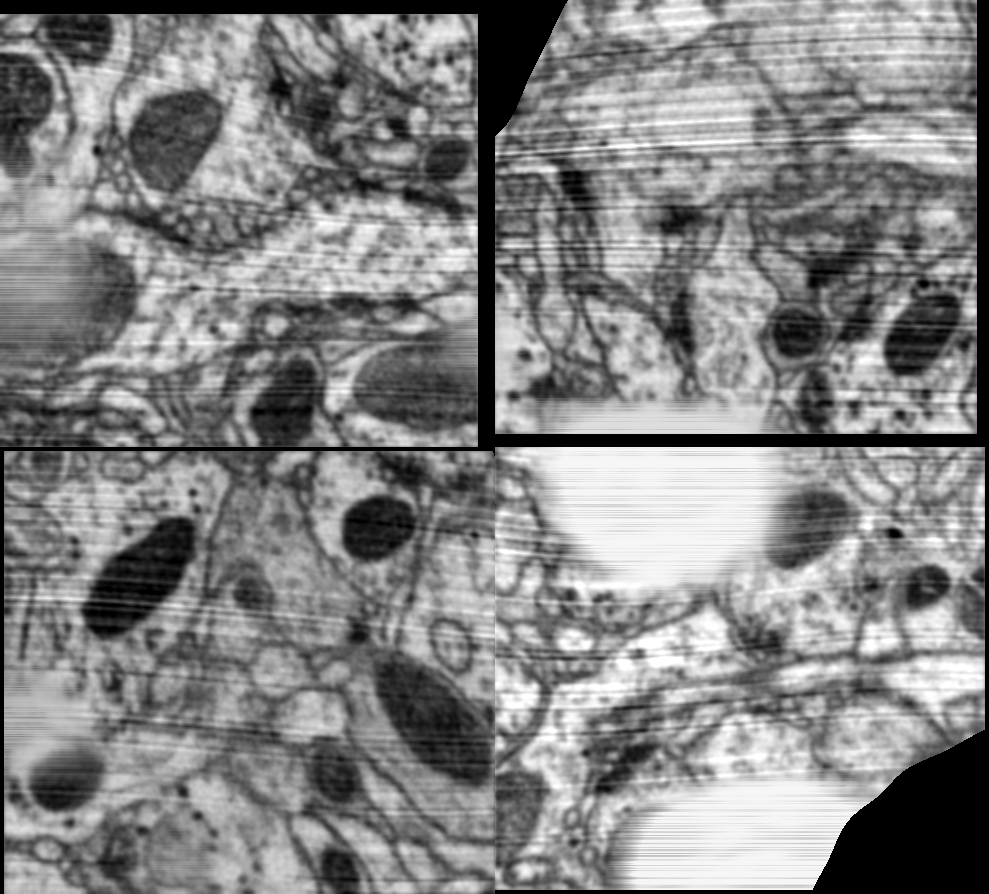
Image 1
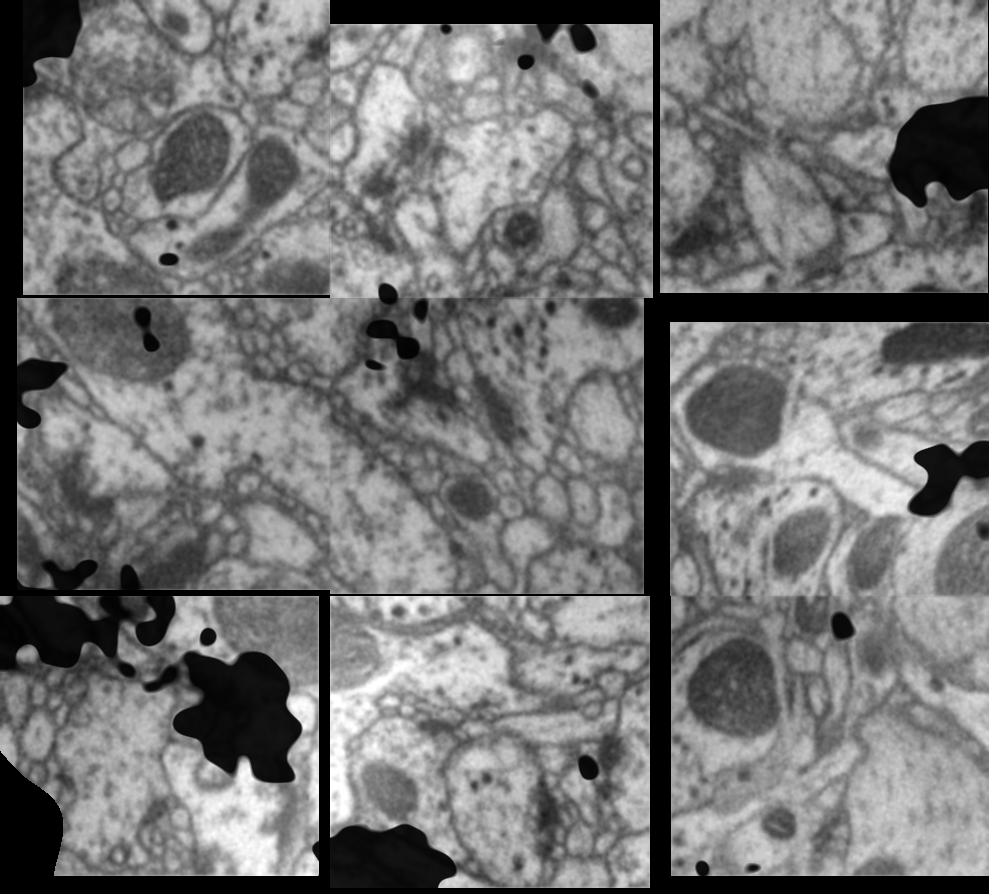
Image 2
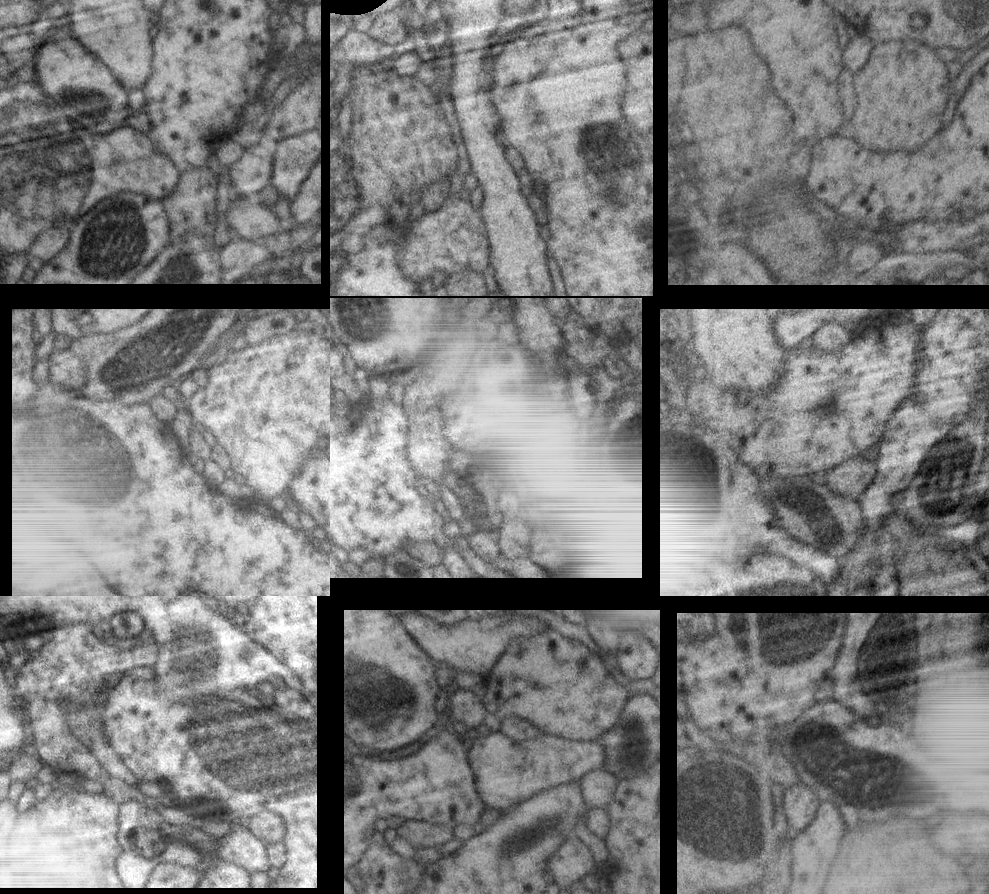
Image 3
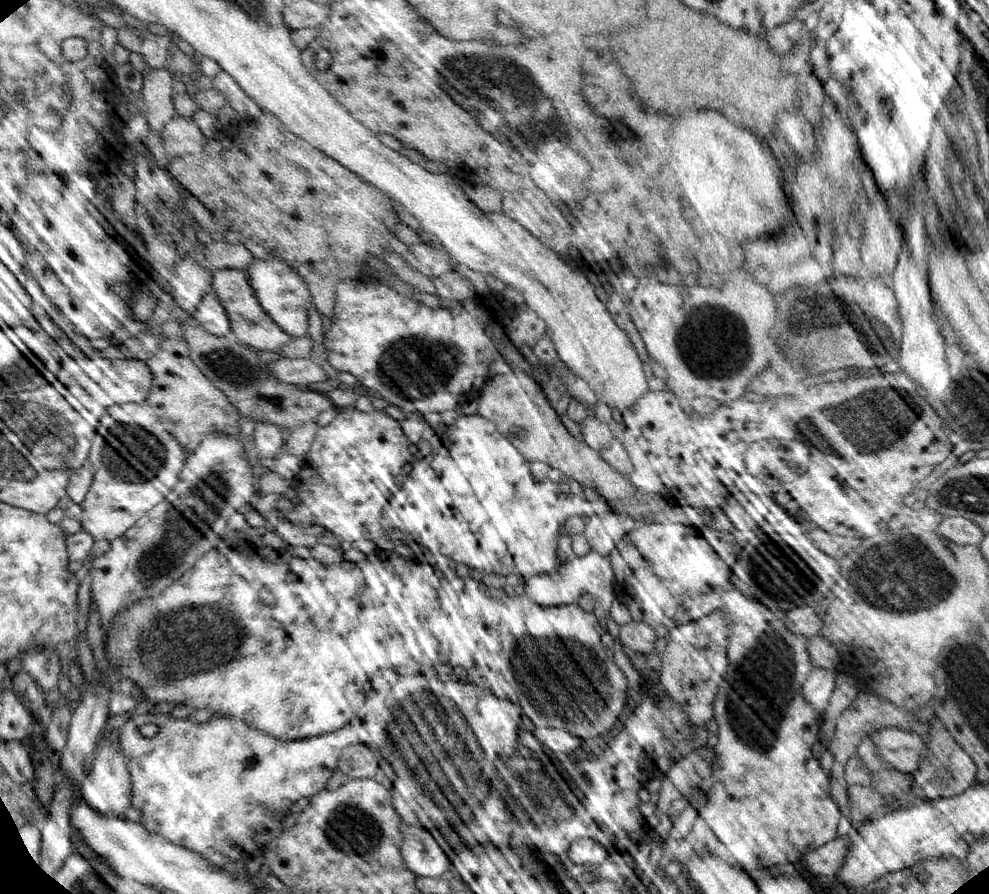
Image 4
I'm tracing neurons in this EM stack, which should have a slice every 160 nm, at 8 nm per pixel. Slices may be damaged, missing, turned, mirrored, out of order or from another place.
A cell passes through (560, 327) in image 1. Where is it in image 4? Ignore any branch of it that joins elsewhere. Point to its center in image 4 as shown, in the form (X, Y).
(193, 278)

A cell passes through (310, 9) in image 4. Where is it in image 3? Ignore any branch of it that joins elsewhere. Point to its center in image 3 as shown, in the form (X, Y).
(523, 0)

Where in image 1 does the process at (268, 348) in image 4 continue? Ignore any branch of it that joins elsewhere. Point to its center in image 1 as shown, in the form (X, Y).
(583, 346)

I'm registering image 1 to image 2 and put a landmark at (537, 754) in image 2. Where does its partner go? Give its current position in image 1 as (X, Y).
(723, 699)

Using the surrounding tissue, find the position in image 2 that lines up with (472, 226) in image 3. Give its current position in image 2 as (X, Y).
(530, 155)

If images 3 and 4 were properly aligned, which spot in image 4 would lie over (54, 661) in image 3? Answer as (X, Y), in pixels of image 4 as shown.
(307, 831)

